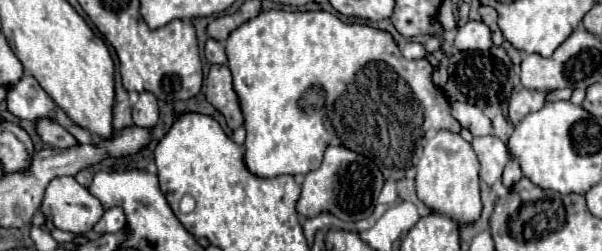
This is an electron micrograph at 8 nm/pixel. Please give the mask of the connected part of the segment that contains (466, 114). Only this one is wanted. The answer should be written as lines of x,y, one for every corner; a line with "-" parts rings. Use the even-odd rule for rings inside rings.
453,102
451,114
459,120
463,128
469,128
473,136
487,136
493,132
491,120
485,116
485,112
473,104
467,102

